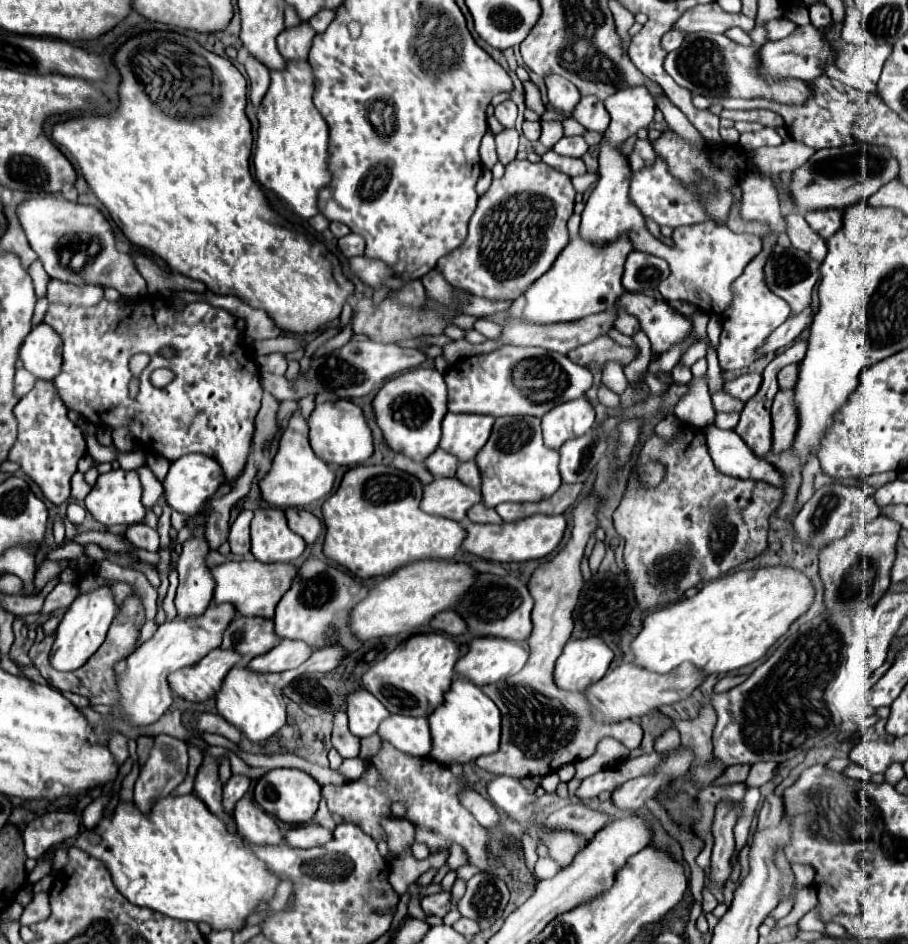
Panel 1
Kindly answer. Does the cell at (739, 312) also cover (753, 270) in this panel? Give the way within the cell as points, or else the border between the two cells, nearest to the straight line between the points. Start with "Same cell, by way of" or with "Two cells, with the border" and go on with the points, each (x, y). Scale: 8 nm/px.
Same cell, by way of (740, 311)

